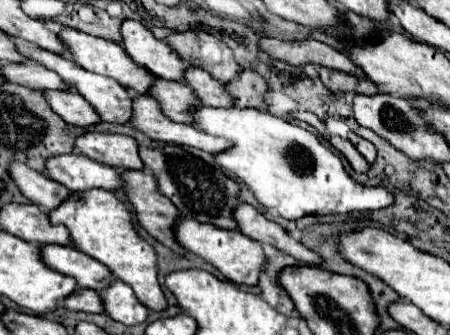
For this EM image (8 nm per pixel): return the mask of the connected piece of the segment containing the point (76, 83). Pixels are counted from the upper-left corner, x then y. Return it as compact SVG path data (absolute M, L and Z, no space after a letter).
M18 40L18 50L22 50L22 54L26 54L28 60L36 60L38 64L46 66L48 70L54 70L56 74L60 74L60 78L76 88L88 102L90 106L98 112L98 116L104 120L104 122L120 122L120 124L126 124L130 122L130 92L122 86L118 86L118 82L114 82L112 78L104 78L100 74L94 74L94 72L88 72L84 68L80 68L78 64L74 64L74 60L70 60L68 56L64 54L54 54L50 50L42 50L38 46L32 46L30 42L24 42L24 40Z

